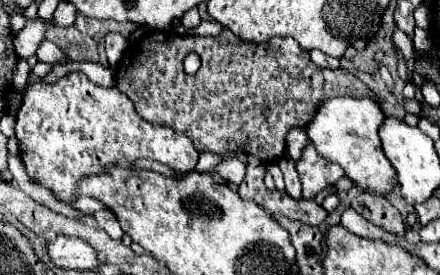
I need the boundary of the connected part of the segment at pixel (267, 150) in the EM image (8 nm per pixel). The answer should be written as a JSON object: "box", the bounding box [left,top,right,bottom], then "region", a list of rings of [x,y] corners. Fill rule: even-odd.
{"box":[116,27,376,163],"region":[[[226,27],[216,37],[186,37],[186,35],[172,33],[172,31],[168,31],[168,33],[166,31],[150,31],[150,33],[146,33],[142,39],[134,41],[126,49],[122,61],[118,63],[118,67],[116,67],[116,87],[134,101],[136,111],[138,111],[138,115],[142,115],[142,119],[146,119],[146,121],[150,121],[154,125],[166,125],[166,127],[170,127],[170,129],[174,129],[178,133],[188,135],[198,151],[212,151],[212,153],[226,153],[226,151],[230,151],[230,153],[236,153],[236,155],[240,155],[240,153],[254,153],[254,157],[258,157],[264,163],[276,161],[276,159],[280,159],[284,155],[284,139],[286,139],[288,131],[292,127],[306,127],[312,121],[316,105],[322,99],[338,97],[338,95],[372,97],[372,99],[376,99],[376,95],[372,91],[368,91],[368,87],[358,77],[354,77],[350,71],[346,71],[346,69],[320,69],[318,65],[314,65],[310,55],[308,55],[308,51],[300,49],[298,43],[294,39],[290,39],[290,37],[272,37],[270,41],[262,41],[262,43],[246,43],[240,37],[236,37],[234,33],[230,33],[230,29],[226,29]],[[190,51],[196,51],[200,55],[200,61],[202,61],[200,71],[194,73],[194,75],[186,75],[184,67],[182,67],[182,57],[186,57]]]}

